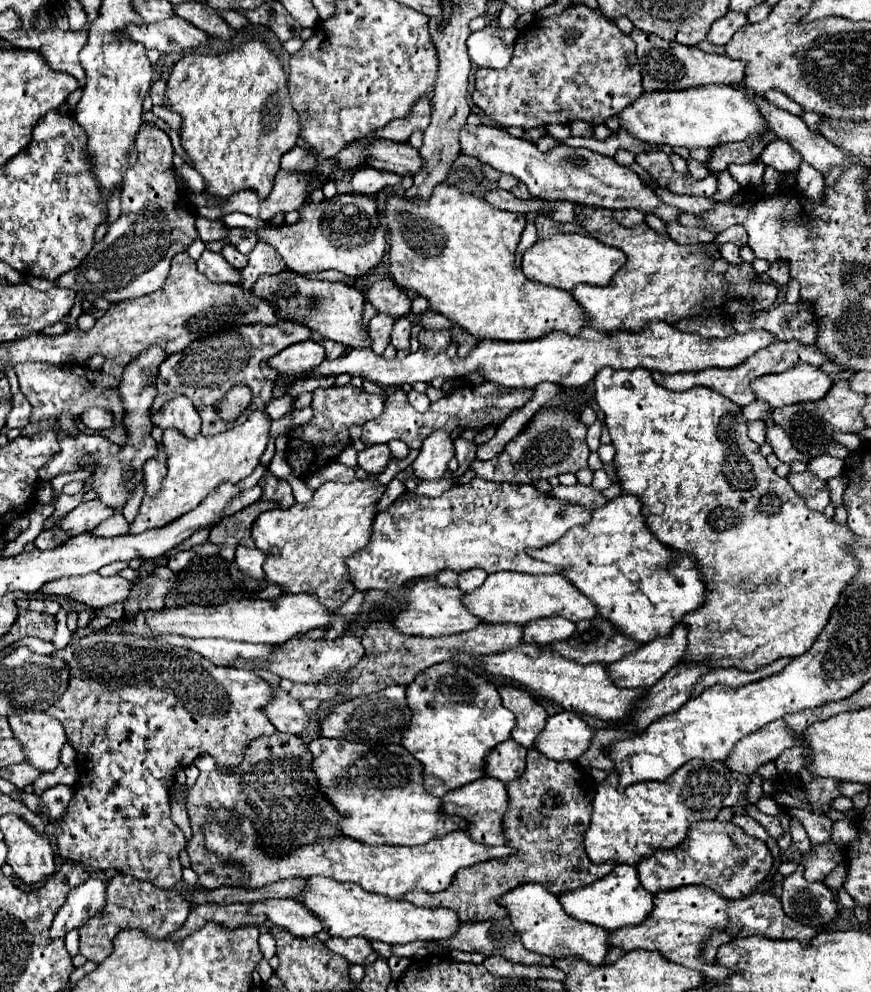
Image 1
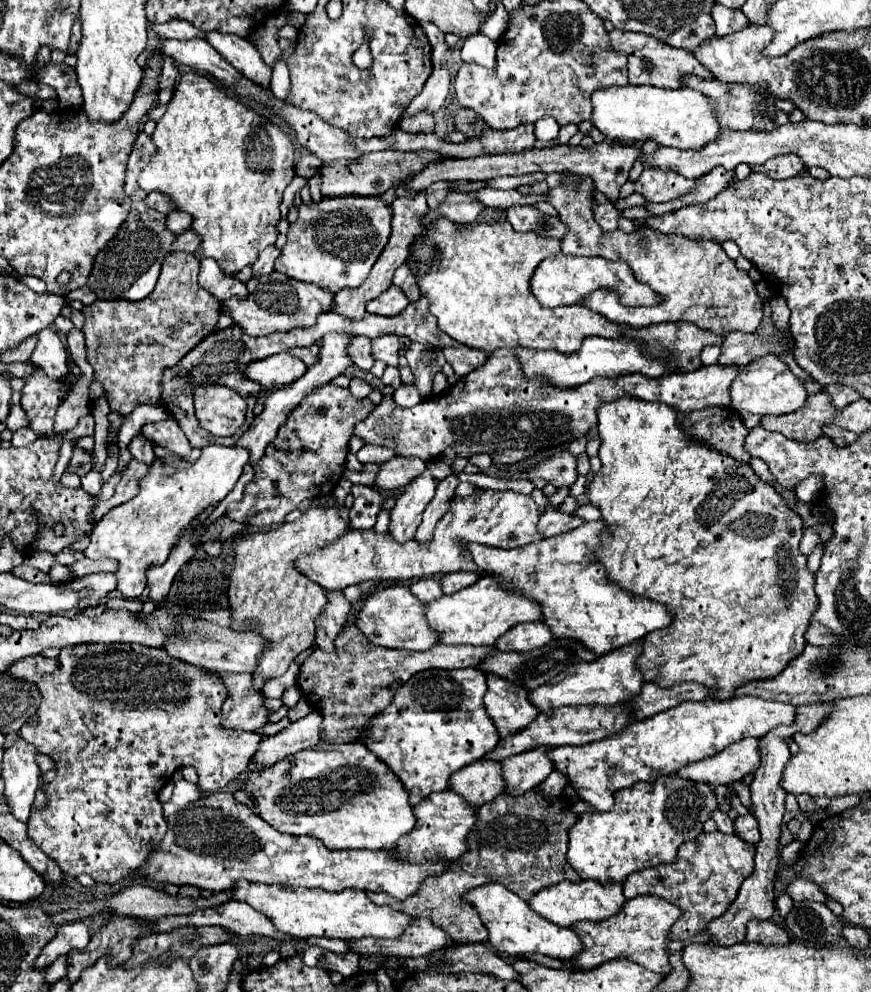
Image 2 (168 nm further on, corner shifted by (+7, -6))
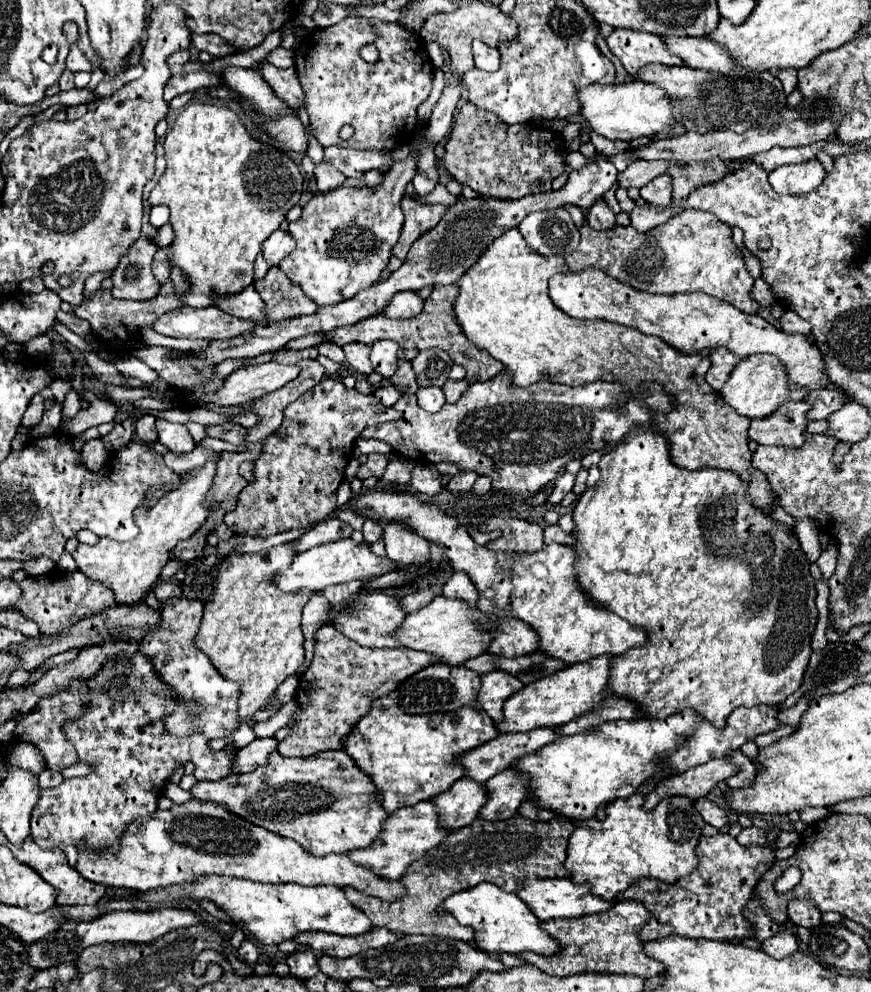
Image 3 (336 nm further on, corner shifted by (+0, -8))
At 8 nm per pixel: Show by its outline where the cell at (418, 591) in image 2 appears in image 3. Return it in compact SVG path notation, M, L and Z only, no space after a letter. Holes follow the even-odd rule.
M419 588L419 590L403 596L401 606L405 608L405 612L415 612L415 610L427 606L433 598L435 598L435 592L431 588Z

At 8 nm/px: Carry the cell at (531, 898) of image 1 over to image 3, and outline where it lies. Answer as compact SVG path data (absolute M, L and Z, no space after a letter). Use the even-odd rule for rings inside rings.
M483 882L475 888L457 892L449 896L443 906L443 910L449 910L461 924L473 926L475 932L475 944L483 952L489 954L521 954L521 952L535 952L535 954L559 954L563 946L541 928L541 920L535 918L535 914L527 908L527 904L511 892L505 892L503 888Z

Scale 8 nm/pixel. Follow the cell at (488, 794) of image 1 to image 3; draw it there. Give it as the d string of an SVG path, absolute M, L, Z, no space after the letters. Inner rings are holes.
M427 800L423 804L407 806L395 814L391 814L383 826L379 840L375 840L375 844L371 844L371 848L349 852L349 858L355 860L355 864L361 864L387 880L399 880L405 876L405 870L415 860L425 856L431 848L439 846L449 834L451 834L451 830L447 830L439 824L439 814L437 814L435 804L431 800Z

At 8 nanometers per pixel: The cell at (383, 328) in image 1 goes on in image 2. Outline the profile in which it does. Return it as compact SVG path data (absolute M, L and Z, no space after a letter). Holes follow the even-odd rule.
M356 336L350 340L348 344L348 356L352 358L352 364L358 366L360 370L370 370L372 364L374 364L374 358L370 354L370 338L364 338L364 336Z

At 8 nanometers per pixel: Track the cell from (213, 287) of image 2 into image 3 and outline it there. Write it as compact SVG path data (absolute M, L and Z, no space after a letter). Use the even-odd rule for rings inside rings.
M247 286L243 292L237 292L235 296L213 296L213 298L215 298L215 306L227 314L233 314L237 318L247 318L253 322L265 320L263 318L265 304L253 286Z

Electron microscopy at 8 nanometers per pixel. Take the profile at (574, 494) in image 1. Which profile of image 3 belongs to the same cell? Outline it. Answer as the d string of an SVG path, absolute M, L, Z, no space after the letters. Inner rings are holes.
M557 524L545 526L545 544L559 542L559 544L575 544L575 534L561 530Z

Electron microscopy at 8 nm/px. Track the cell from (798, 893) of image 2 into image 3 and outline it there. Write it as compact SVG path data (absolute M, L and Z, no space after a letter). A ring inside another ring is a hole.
M791 900L789 920L799 926L813 928L821 922L821 914L819 914L819 908L815 908L815 902L811 900Z

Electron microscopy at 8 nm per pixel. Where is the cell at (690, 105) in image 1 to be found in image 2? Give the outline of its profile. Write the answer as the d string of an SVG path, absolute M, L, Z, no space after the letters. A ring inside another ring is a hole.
M612 86L612 88L604 88L604 90L596 90L592 94L592 124L608 138L624 138L628 140L628 144L640 144L646 140L654 140L660 146L672 146L672 148L680 148L680 150L700 150L700 146L710 144L712 140L716 140L716 134L722 130L720 124L714 118L712 106L708 102L708 98L696 90L690 88L656 88L656 86Z

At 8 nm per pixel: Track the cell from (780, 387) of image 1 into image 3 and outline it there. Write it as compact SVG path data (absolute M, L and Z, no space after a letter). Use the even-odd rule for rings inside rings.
M755 354L743 358L731 372L727 384L721 388L721 396L741 416L747 416L751 420L767 418L783 402L789 400L789 384L787 384L787 372L783 368L783 362L771 354Z

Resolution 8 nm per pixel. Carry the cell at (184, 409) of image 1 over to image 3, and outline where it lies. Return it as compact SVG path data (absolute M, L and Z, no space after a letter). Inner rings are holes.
M157 420L157 432L159 432L159 442L175 454L191 452L195 448L195 440L191 438L189 430L183 424L171 424L167 420Z

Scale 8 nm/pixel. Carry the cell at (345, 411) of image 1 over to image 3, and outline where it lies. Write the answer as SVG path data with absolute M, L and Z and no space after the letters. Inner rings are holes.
M325 378L285 408L283 424L267 438L263 454L255 460L255 482L241 490L237 508L225 514L225 524L235 534L267 538L293 528L305 530L327 518L337 508L335 492L345 478L345 466L353 456L355 440L367 426L397 418L399 412L383 406L375 396L359 394L345 388L341 380Z

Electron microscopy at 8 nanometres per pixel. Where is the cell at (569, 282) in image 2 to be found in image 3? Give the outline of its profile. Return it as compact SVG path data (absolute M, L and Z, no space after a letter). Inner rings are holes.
M589 266L579 272L555 274L549 280L549 298L559 310L579 320L599 318L615 324L625 324L637 328L647 334L655 334L663 338L667 344L679 348L681 352L701 352L707 348L727 346L731 352L739 356L751 354L773 354L777 356L789 374L789 388L835 388L827 382L823 374L823 358L813 342L809 342L801 334L785 334L777 330L773 324L763 320L761 316L745 314L743 310L717 300L713 296L705 296L703 292L693 294L649 294L639 292L615 278L611 278L601 268Z

